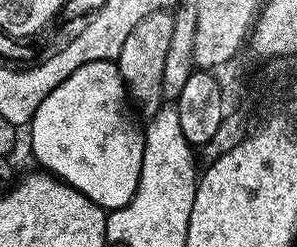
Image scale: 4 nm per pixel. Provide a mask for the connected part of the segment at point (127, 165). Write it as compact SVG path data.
M92 60L88 64L80 64L80 68L76 68L68 80L56 84L56 88L48 92L40 108L36 108L33 120L28 123L30 150L45 173L67 182L107 212L122 209L137 190L144 155L143 127L134 119L133 113L135 111L128 101L126 85L118 71L117 61Z

